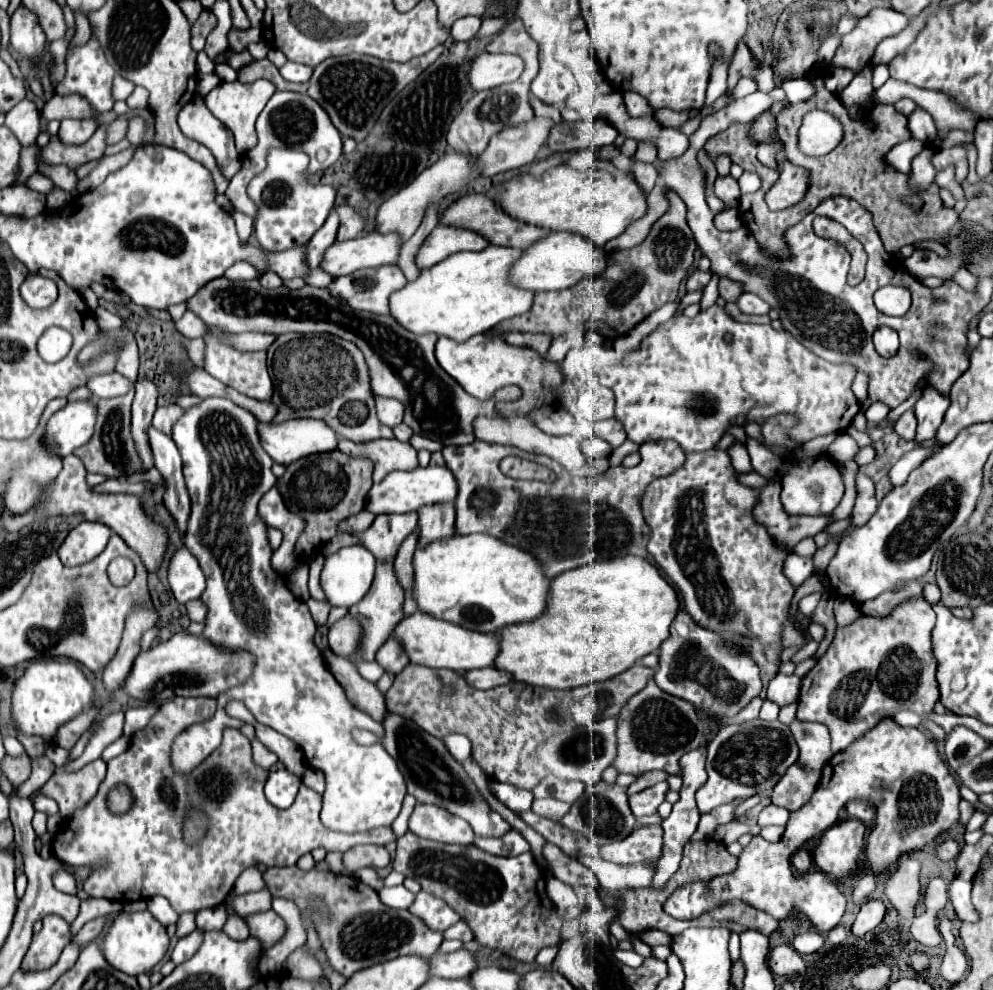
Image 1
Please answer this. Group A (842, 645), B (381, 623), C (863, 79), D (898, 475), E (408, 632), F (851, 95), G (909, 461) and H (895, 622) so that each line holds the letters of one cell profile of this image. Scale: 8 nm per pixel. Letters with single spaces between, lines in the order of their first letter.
A H
B
C F
D G
E

